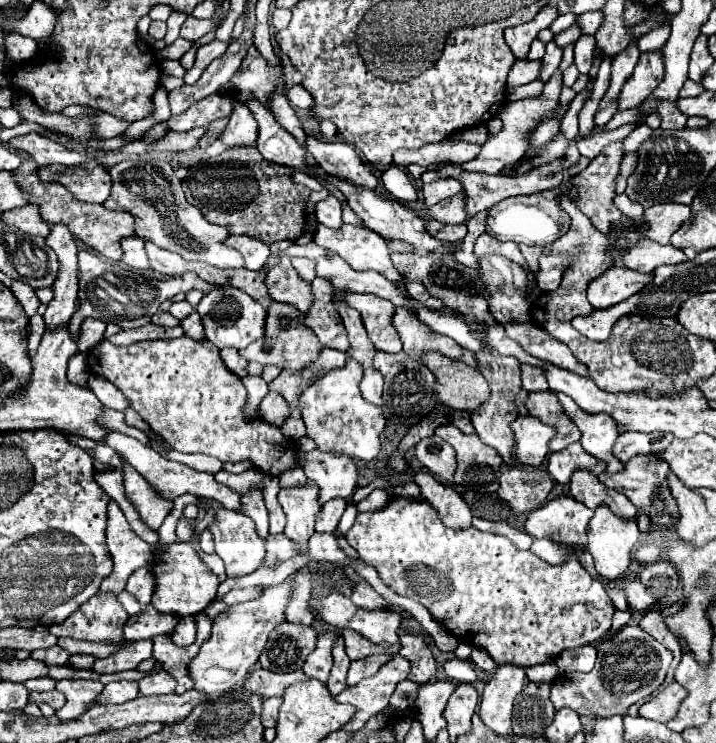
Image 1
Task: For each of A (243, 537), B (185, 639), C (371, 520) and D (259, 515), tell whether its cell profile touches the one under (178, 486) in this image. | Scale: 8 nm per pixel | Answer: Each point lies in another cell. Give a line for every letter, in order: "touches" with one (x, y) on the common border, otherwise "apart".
A: touches (222, 504)
B: apart
C: apart
D: touches (241, 502)

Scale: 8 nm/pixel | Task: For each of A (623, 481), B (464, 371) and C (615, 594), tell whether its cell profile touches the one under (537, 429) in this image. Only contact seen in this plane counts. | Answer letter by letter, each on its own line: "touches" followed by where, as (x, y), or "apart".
A: apart
B: apart
C: apart

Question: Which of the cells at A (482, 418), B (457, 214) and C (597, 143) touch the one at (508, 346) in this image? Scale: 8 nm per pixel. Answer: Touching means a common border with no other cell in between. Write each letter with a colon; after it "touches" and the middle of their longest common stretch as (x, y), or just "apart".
A: touches (504, 354)
B: apart
C: apart

